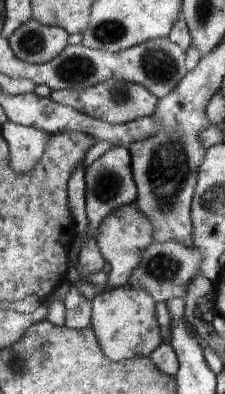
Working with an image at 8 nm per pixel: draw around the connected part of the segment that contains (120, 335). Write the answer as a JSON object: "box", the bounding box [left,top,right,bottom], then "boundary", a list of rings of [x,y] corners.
{"box":[92,285,162,362],"boundary":[[[122,285],[95,294],[92,299],[92,326],[100,338],[104,355],[114,362],[146,357],[162,344],[156,320],[156,302],[144,288]]]}

